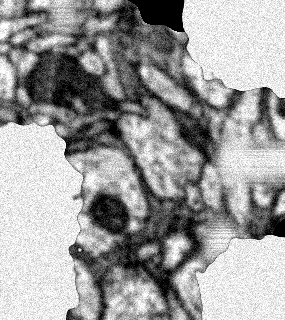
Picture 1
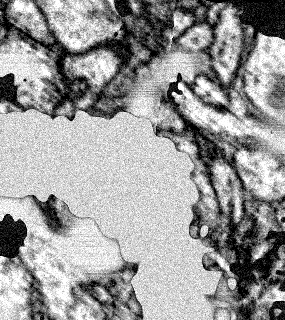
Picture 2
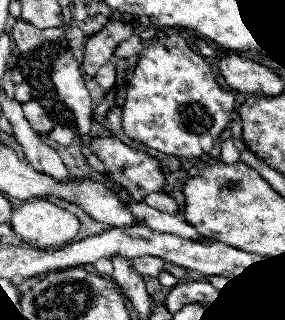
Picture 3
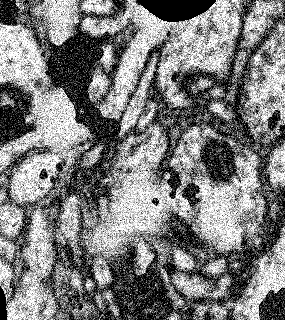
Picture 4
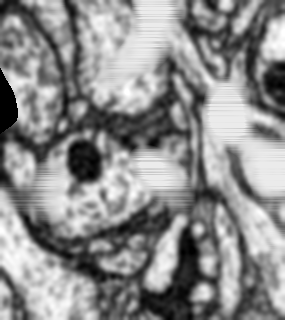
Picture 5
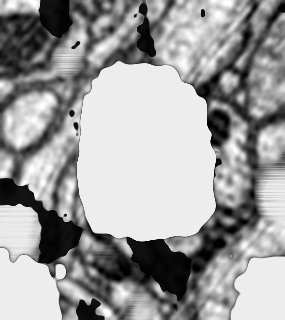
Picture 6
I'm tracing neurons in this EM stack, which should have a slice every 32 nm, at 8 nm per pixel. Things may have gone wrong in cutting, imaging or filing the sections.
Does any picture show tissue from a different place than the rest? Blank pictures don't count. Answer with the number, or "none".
none

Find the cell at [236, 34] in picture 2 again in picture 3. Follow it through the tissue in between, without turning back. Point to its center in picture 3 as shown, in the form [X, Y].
[134, 288]

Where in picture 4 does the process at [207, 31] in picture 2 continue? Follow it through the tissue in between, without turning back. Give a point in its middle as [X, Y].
[96, 28]

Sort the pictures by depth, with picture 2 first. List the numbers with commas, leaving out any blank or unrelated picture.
2, 1, 4, 3, 5, 6

